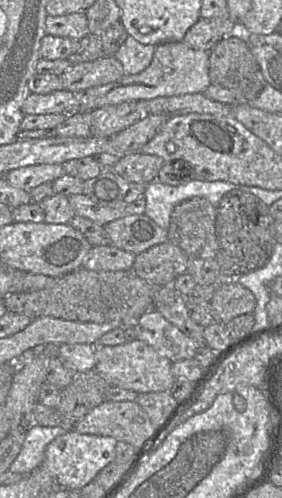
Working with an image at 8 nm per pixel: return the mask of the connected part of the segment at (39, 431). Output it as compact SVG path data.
M34 423L27 430L21 450L8 470L17 474L29 474L43 462L47 445L69 429L73 428L65 425L47 427Z

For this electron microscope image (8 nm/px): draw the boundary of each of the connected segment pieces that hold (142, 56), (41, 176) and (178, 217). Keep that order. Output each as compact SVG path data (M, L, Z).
M128 35L114 57L122 64L125 75L134 75L150 65L155 47L154 45L141 44Z
M61 164L30 165L14 169L6 173L5 179L16 188L30 192L35 187L52 183L65 174Z
M195 196L178 203L170 215L168 241L181 248L189 258L216 259L216 207L206 198Z

